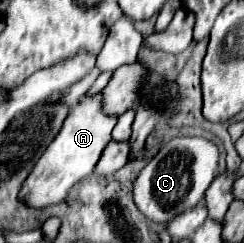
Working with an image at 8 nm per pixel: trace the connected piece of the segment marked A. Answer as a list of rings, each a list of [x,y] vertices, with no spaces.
[[[97,93],[97,95],[81,99],[75,107],[69,109],[63,129],[59,131],[55,141],[51,141],[51,145],[41,155],[41,159],[37,161],[31,175],[25,179],[25,183],[21,187],[19,199],[25,205],[41,209],[41,207],[47,207],[53,203],[61,203],[61,201],[65,201],[67,193],[71,191],[71,187],[75,183],[79,183],[83,177],[93,173],[103,149],[111,141],[111,131],[117,123],[117,117],[103,113],[101,101],[103,101],[103,97],[101,97],[101,93]]]

